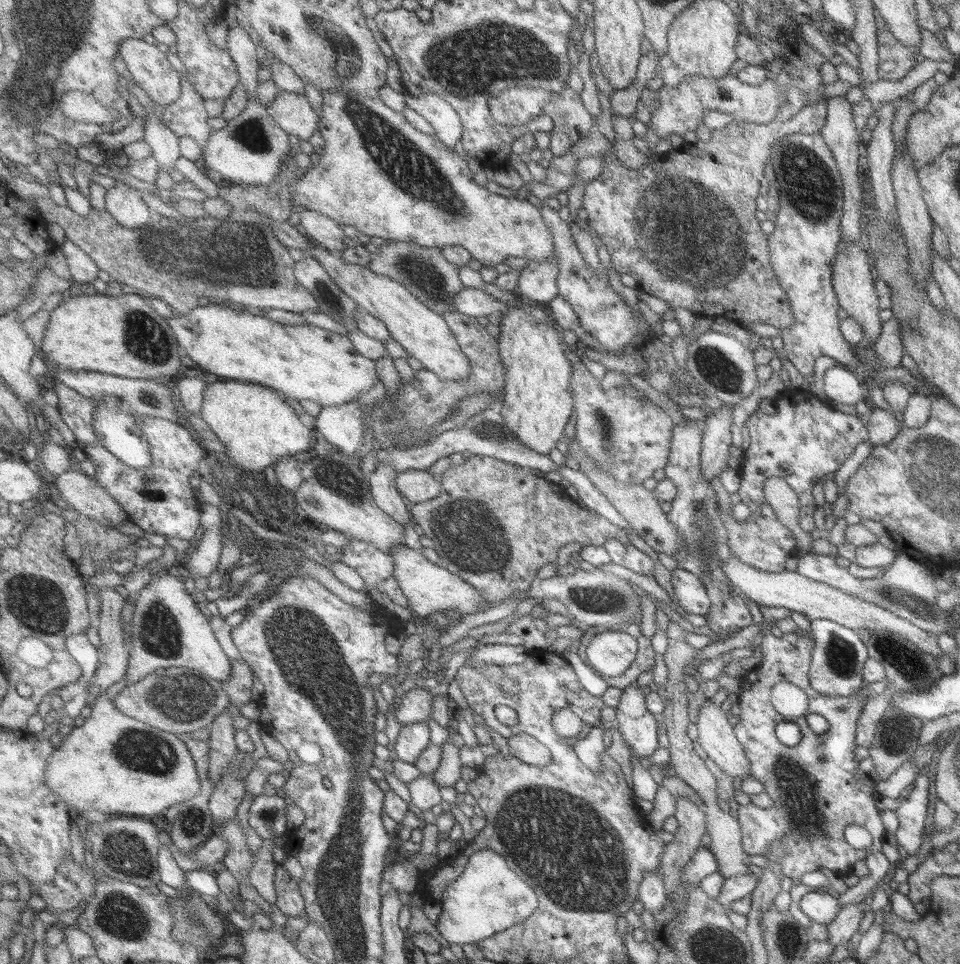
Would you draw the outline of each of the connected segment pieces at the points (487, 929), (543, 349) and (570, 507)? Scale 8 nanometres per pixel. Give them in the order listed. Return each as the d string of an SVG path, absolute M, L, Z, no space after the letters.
M483 849L469 856L465 872L437 898L441 907L437 931L449 944L473 944L525 922L538 908L540 898L498 852Z
M515 306L508 308L501 316L501 333L498 336L500 353L506 368L504 386L505 399L502 411L506 425L520 438L522 444L539 454L549 454L557 448L565 434L565 426L574 410L573 370L572 362L566 355L566 346L559 338L559 328L551 323L537 323L525 309Z
M470 455L463 463L451 465L441 475L441 480L443 492L437 498L411 505L410 513L412 514L412 519L420 526L423 534L433 540L433 548L440 558L439 564L461 576L461 578L463 578L465 582L470 583L487 602L491 602L492 604L499 604L505 601L505 599L510 599L515 592L529 592L531 586L533 586L534 580L537 578L537 574L539 574L539 570L541 570L545 564L556 563L557 556L559 556L559 550L561 550L563 546L571 544L571 542L578 542L582 547L587 546L587 544L603 547L606 542L615 539L631 544L629 535L625 533L624 529L619 528L619 526L613 524L604 516L589 512L589 509L586 509L581 504L577 504L577 500L573 502L573 500L567 496L565 488L561 489L559 484L555 484L545 479L545 476L541 476L540 473L534 470L527 470L521 466L506 463L493 457Z

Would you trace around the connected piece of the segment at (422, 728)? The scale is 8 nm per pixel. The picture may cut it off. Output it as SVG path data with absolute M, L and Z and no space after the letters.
M427 721L413 725L403 725L394 744L398 760L416 764L419 757L431 745L429 736L431 736L431 732L429 732Z

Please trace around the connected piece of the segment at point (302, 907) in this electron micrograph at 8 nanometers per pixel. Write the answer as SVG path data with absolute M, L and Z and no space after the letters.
M283 865L276 866L274 890L277 896L275 904L286 917L306 913L306 900L300 889L300 882L290 876Z

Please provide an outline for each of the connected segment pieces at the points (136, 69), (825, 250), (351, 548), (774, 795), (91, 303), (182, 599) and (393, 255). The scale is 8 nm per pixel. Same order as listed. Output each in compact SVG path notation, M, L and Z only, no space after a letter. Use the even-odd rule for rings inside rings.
M128 38L120 44L118 54L123 57L134 82L146 91L151 101L167 107L177 103L177 100L182 97L182 78L167 60L167 52L161 52L156 44L148 44L142 39Z
M819 131L813 134L787 135L771 144L771 154L768 162L773 166L776 188L779 192L778 212L775 215L774 230L767 237L767 252L769 264L776 276L779 286L787 295L788 305L792 314L792 325L779 329L782 340L781 354L798 370L798 373L808 379L812 378L813 361L818 356L833 358L838 366L863 375L870 370L869 365L858 361L855 348L847 344L841 336L835 315L838 302L831 284L829 263L835 255L835 247L840 241L840 216L842 213L842 188L837 165L833 162L831 152L827 150Z
M350 539L349 545L341 549L340 561L353 568L367 585L367 592L377 590L396 605L409 611L409 598L399 588L395 576L395 559L391 554L379 550L370 542Z
M771 633L763 636L763 638L761 638L761 642L759 642L759 646L757 647L757 651L759 651L763 656L761 662L753 669L752 672L747 672L745 675L739 678L738 683L739 687L741 687L741 692L738 694L737 703L738 707L740 708L740 713L738 715L739 722L737 722L737 724L735 724L733 728L735 739L737 739L738 742L741 744L743 754L745 754L745 756L747 757L748 765L750 766L750 773L748 774L748 776L753 776L755 780L758 780L761 784L763 784L763 786L765 787L764 792L766 792L767 796L774 802L773 807L770 808L760 808L756 805L752 805L749 803L739 804L738 809L736 810L736 821L738 822L738 827L740 828L741 846L743 852L747 854L747 856L755 856L755 854L764 856L766 850L768 849L768 846L781 845L784 848L786 854L784 854L784 856L780 858L779 870L781 870L781 874L783 874L783 876L794 881L797 881L797 879L805 874L805 872L820 871L821 869L831 870L832 873L851 873L852 864L855 864L857 860L864 860L864 858L868 855L869 850L858 851L855 850L855 848L850 847L845 842L845 839L843 838L843 831L846 826L855 825L867 830L867 832L871 835L870 850L874 852L880 852L881 844L883 844L883 842L888 839L887 833L885 832L883 823L881 822L879 816L879 811L875 807L875 802L877 802L878 798L880 797L879 794L875 791L873 786L863 784L862 782L859 782L858 780L856 780L856 778L854 778L854 774L856 773L856 766L858 763L858 760L856 758L856 751L858 750L858 748L855 745L854 728L855 725L857 725L857 717L862 711L863 705L866 703L868 697L873 695L873 693L868 694L867 697L865 695L862 695L861 690L864 689L863 686L855 689L849 696L844 697L820 695L817 691L814 691L813 688L809 686L809 682L807 680L808 665L809 660L811 659L812 649L812 640L805 637L803 634L800 636L797 636L797 634L795 633L783 634L783 636L779 636L779 638L775 638L775 636L773 636ZM779 682L787 682L788 684L793 684L794 686L799 687L801 690L803 690L807 697L807 706L805 712L800 717L797 717L794 722L795 726L797 726L797 730L799 730L799 734L801 734L801 741L795 744L795 746L793 747L783 746L783 744L779 743L779 741L777 741L777 738L775 738L775 726L777 726L779 722L784 721L785 718L783 718L778 712L775 712L775 709L770 705L770 700L768 698L771 687L775 686L775 684ZM807 714L819 714L819 716L823 716L828 724L827 731L823 734L812 733L806 724L805 716Z
M137 293L122 295L83 294L65 297L51 313L51 322L47 325L40 350L62 370L91 370L123 378L155 380L163 376L173 376L181 368L181 354L177 346L178 338L171 330L168 319L163 318L151 303Z
M173 569L156 571L148 586L135 599L131 632L133 648L125 679L127 685L143 680L160 669L183 667L221 682L231 678L234 662L221 650L209 618L199 610L193 593L187 592L184 573Z
M389 241L371 255L368 265L375 274L387 275L387 278L397 279L408 287L431 310L439 314L456 311L456 296L466 287L461 279L460 267L456 267L443 254L441 248L426 248L415 242Z

